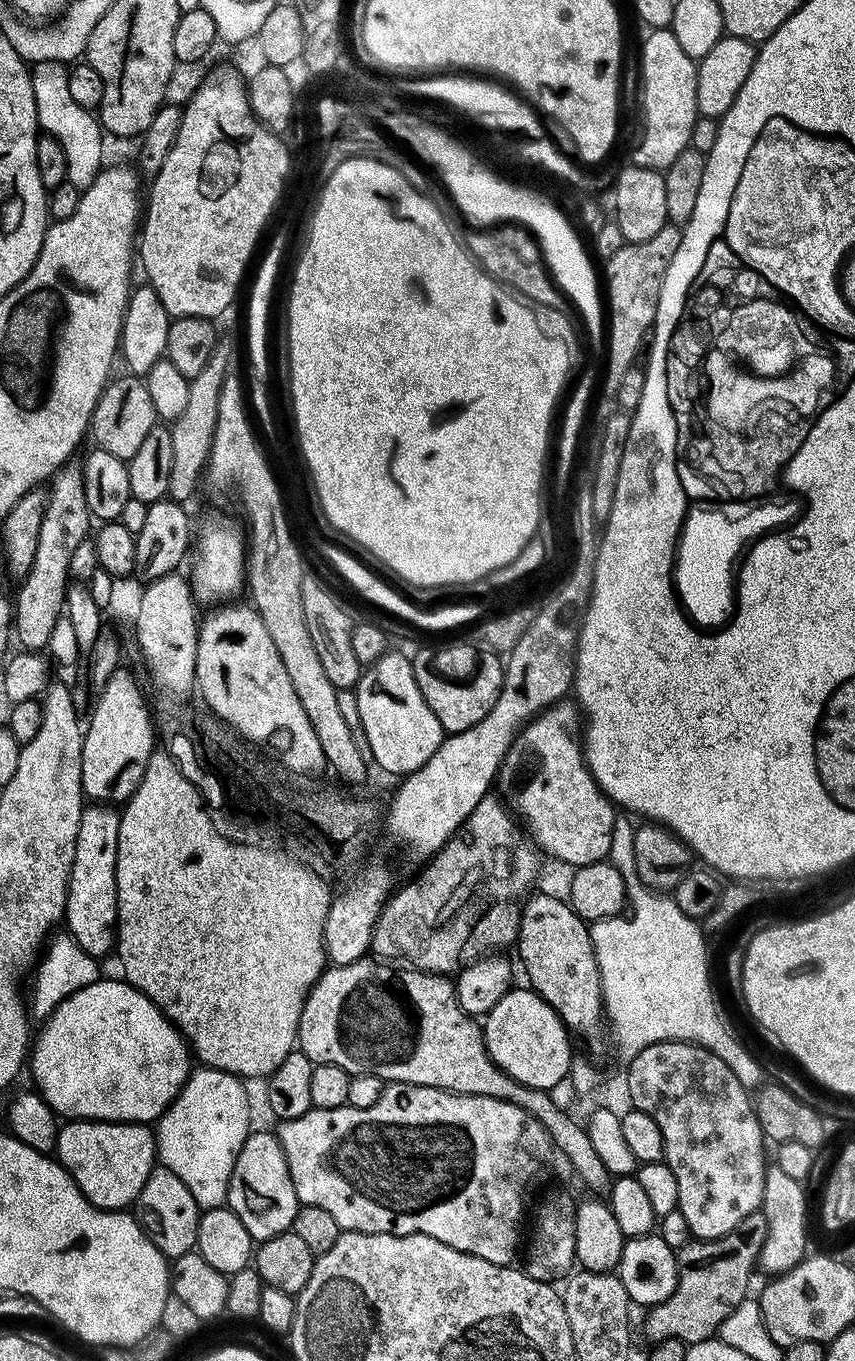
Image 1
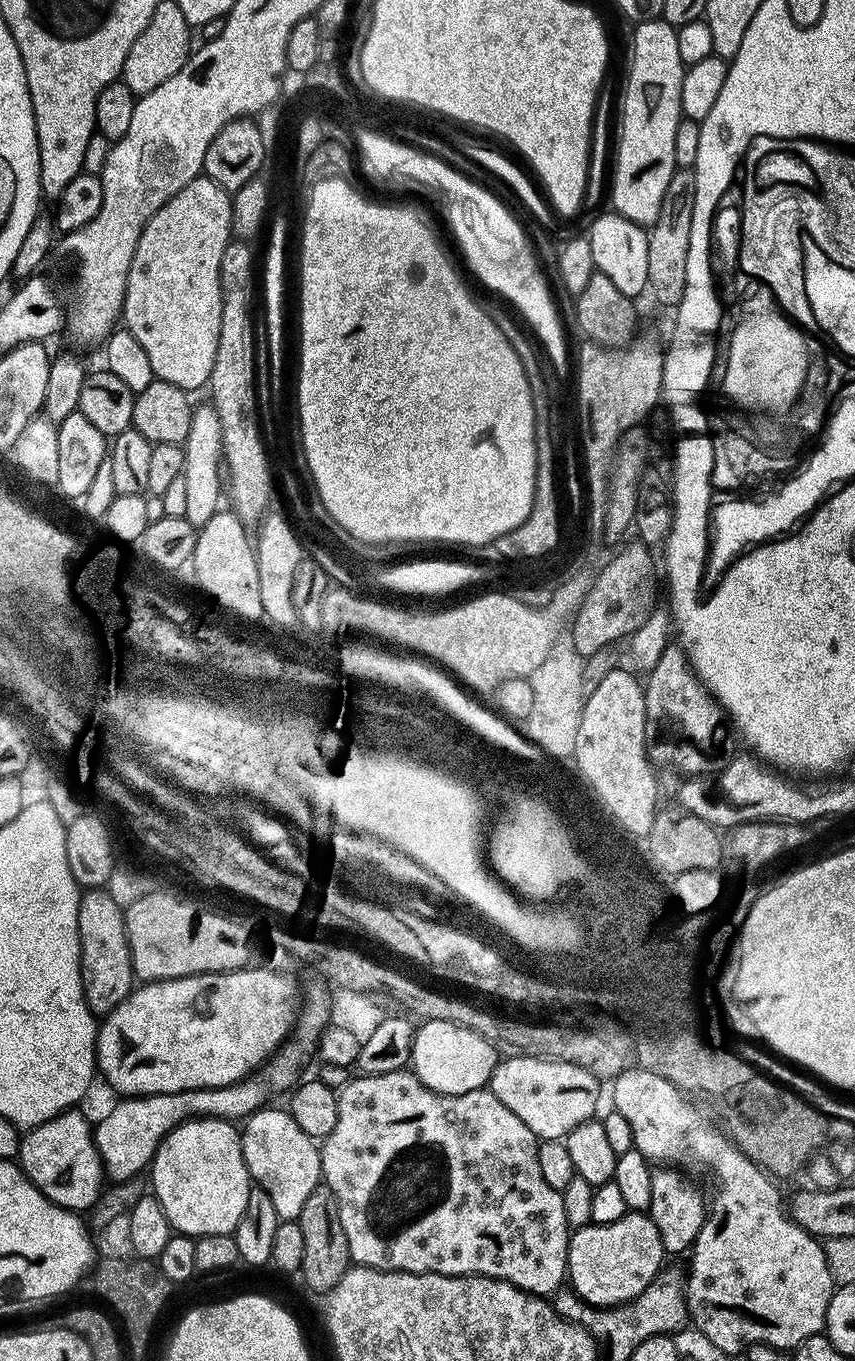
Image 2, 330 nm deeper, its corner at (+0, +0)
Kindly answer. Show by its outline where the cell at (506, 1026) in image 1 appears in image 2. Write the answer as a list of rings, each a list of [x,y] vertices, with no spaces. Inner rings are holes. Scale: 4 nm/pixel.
[[[425,1020],[415,1029],[412,1038],[411,1071],[415,1072],[417,1078],[425,1086],[438,1094],[457,1096],[485,1087],[491,1081],[492,1071],[496,1068],[497,1063],[496,1047],[486,1038],[479,1036],[474,1030],[466,1030],[458,1027],[454,1022],[442,1022],[441,1020]]]

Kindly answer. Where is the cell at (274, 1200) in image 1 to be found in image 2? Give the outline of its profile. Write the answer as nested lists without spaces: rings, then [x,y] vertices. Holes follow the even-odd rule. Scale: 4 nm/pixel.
[[[265,1106],[247,1117],[242,1124],[242,1150],[255,1187],[266,1190],[278,1210],[281,1221],[296,1220],[310,1190],[322,1183],[320,1148],[294,1122],[291,1111]]]

